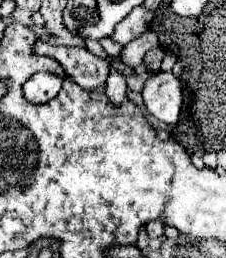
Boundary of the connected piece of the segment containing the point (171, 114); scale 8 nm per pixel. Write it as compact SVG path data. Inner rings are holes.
M157 72L145 80L143 102L147 110L165 124L177 124L183 102L181 82L173 72Z

